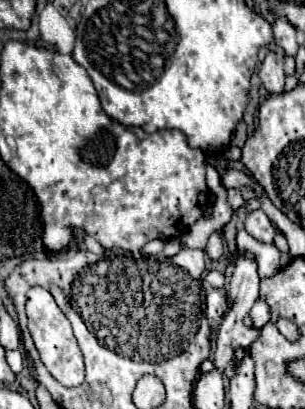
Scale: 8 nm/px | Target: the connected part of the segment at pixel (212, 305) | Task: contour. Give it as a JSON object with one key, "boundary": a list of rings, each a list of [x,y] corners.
{"boundary":[[[211,289],[209,293],[207,293],[207,299],[205,299],[205,305],[207,305],[207,319],[209,319],[209,323],[211,325],[217,325],[217,323],[221,323],[221,319],[223,319],[223,315],[227,313],[227,297],[225,297],[225,293],[221,291],[221,289]]]}

